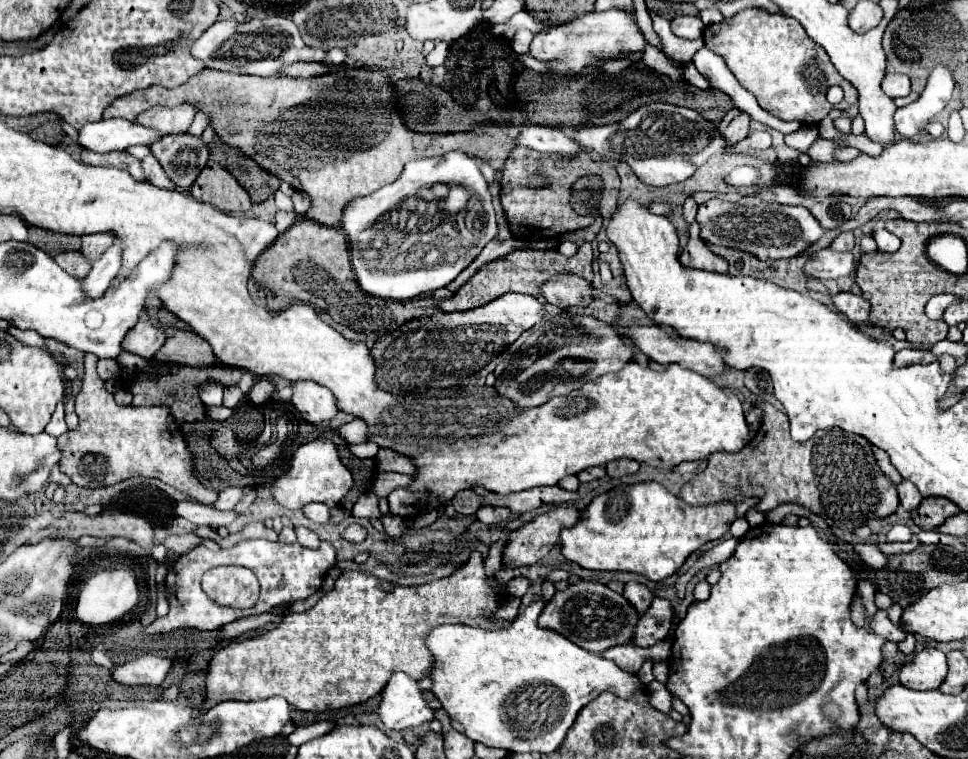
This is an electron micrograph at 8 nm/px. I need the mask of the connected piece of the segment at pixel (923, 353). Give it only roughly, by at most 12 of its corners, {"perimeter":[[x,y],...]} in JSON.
{"perimeter":[[902,349],[896,367],[932,363],[938,357],[930,349]]}

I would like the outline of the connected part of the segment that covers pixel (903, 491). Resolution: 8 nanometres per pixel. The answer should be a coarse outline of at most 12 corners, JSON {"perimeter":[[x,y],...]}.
{"perimeter":[[910,481],[898,485],[900,505],[914,511],[922,501],[920,491]]}

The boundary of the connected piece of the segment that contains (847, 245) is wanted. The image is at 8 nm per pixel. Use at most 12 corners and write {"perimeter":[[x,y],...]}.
{"perimeter":[[840,233],[832,245],[834,251],[852,251],[854,233]]}

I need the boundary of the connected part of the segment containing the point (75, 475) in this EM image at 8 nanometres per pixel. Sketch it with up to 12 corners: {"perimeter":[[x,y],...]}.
{"perimeter":[[84,355],[80,425],[58,437],[80,487],[156,477],[194,501],[218,493],[166,405],[120,407]]}

